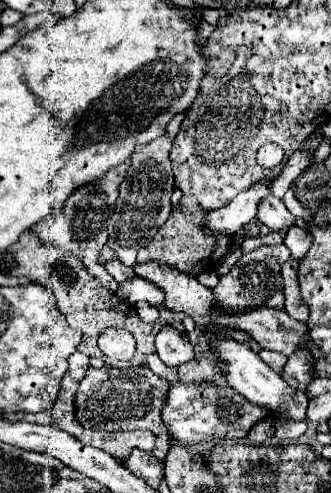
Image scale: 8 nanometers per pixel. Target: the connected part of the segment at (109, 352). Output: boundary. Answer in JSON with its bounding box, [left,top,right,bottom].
[98,328,136,360]

